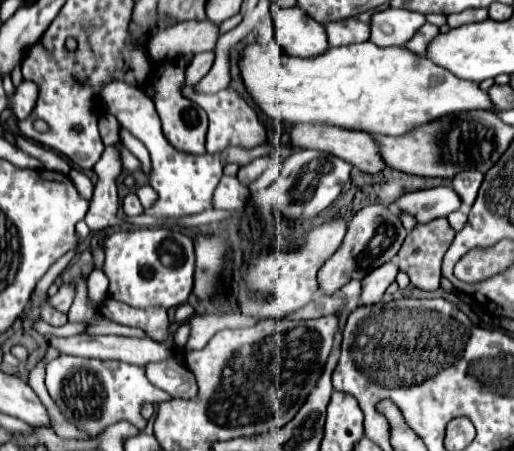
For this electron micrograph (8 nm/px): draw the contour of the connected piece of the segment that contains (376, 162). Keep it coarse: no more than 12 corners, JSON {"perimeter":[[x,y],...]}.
{"perimeter":[[294,124],[292,146],[328,152],[366,174],[386,170],[368,132]]}

